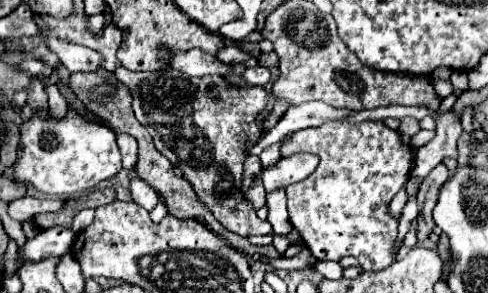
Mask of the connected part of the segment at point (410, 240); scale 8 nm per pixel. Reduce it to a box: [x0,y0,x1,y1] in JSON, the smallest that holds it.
[397,219,418,260]

